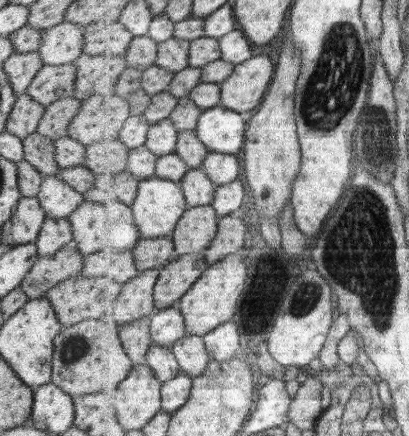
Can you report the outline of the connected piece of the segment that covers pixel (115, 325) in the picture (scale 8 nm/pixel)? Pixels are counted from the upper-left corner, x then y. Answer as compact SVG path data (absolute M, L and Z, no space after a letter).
M101 317L86 319L60 331L54 339L50 381L73 399L101 390L116 390L137 365L124 346L120 334L121 325L115 318L108 320Z

